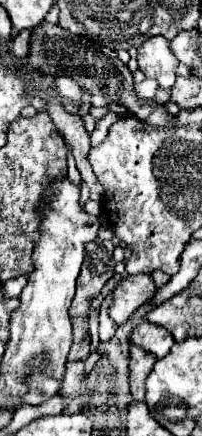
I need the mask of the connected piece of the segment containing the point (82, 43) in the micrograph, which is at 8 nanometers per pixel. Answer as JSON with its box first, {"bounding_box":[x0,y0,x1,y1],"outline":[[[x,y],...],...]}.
{"bounding_box":[26,21,176,127],"outline":[[[42,21],[38,27],[30,29],[30,51],[26,55],[28,65],[44,75],[44,77],[70,77],[74,79],[88,95],[102,95],[104,99],[128,109],[136,119],[150,127],[172,127],[176,123],[176,115],[170,115],[166,107],[152,99],[140,99],[134,91],[134,77],[130,69],[118,59],[114,51],[104,51],[98,43],[92,43],[92,39],[86,39],[82,35],[74,35],[60,27],[58,23]]]}

